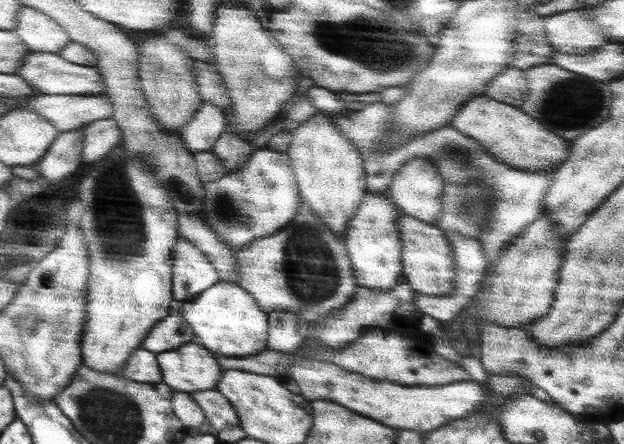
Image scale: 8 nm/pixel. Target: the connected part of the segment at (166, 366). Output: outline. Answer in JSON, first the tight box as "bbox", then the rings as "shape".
{"bbox":[159,340,224,391],"shape":[[[197,340],[159,353],[164,382],[176,391],[215,389],[224,369],[216,357]]]}

